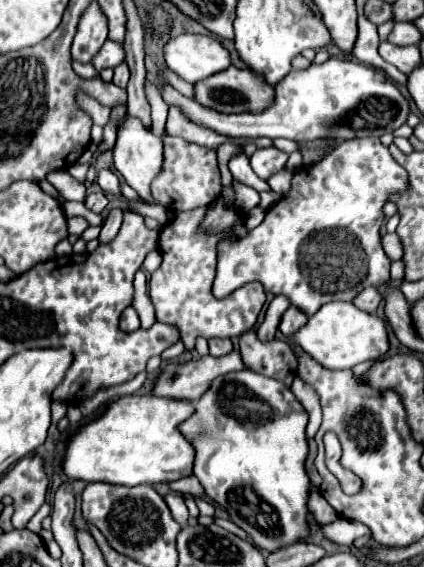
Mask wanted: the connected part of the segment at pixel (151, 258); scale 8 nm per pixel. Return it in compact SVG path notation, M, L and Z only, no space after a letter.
M159 250L152 251L150 252L143 264L142 264L142 269L150 274L152 274L155 270L158 269L162 262L162 255Z

